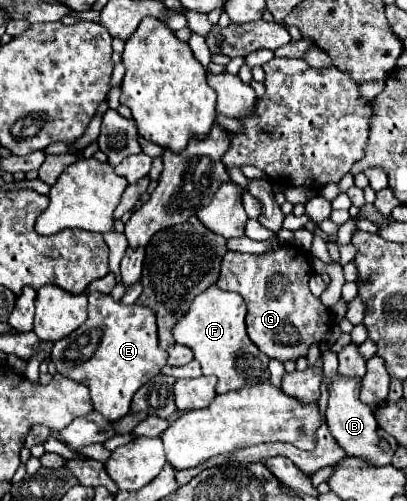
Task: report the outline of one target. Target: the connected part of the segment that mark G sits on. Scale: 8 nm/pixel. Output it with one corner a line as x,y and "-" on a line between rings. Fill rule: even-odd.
279,245
277,249
271,249
263,255
251,255
251,253
237,253
227,251
221,261
221,273
217,279
217,287
225,291
237,291
245,303
247,303
247,333
251,341
271,359
279,361
297,361
299,357
307,355
307,349
311,343
319,343
321,337
331,329
333,319
329,309
321,303
319,297
313,297
309,291
309,279
311,279
311,263
305,249
295,245

